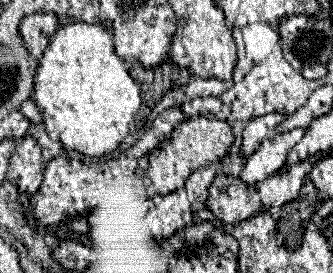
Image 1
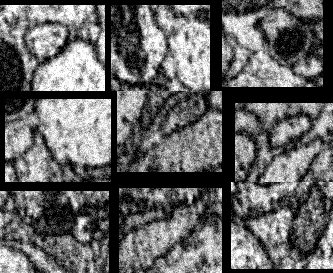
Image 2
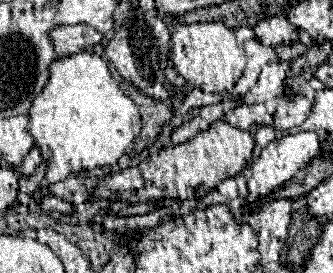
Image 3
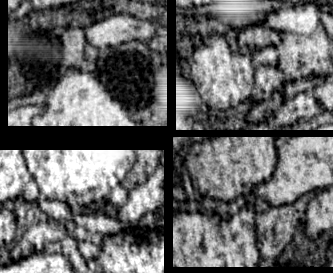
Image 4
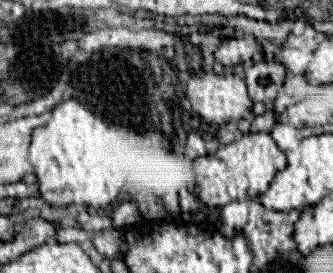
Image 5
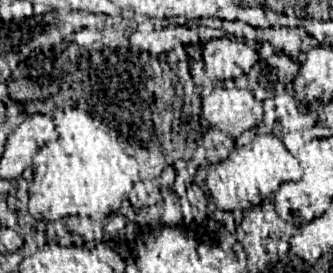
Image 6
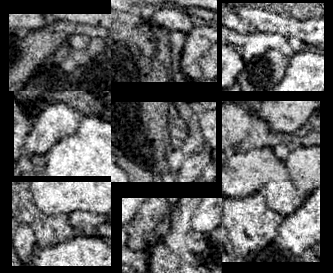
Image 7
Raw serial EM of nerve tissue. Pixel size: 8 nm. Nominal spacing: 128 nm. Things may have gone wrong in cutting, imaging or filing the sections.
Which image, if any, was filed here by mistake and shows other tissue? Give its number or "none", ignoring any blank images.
none

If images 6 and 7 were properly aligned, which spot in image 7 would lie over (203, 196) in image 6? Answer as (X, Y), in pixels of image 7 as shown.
(213, 211)

